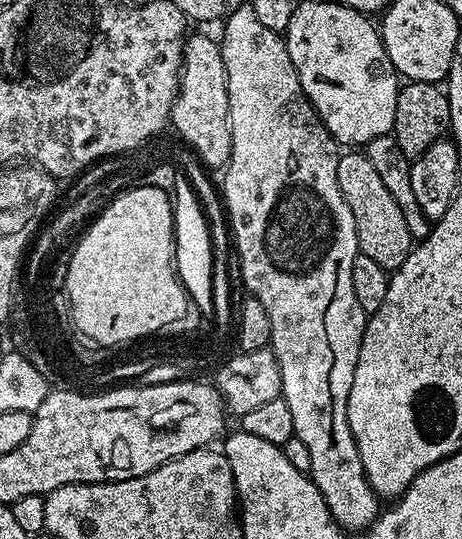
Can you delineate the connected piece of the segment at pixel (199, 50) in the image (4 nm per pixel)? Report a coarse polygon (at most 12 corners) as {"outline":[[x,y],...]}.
{"outline":[[186,36],[171,125],[203,166],[231,155],[220,44]]}

